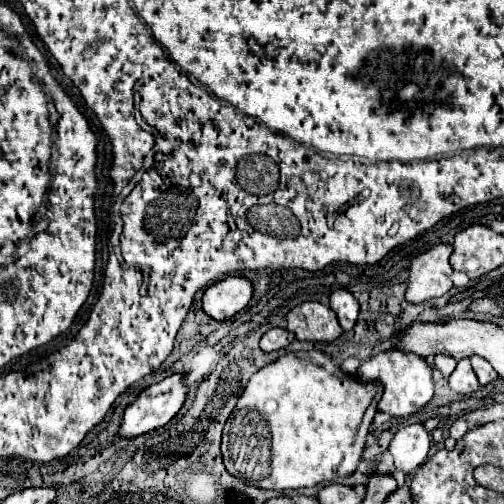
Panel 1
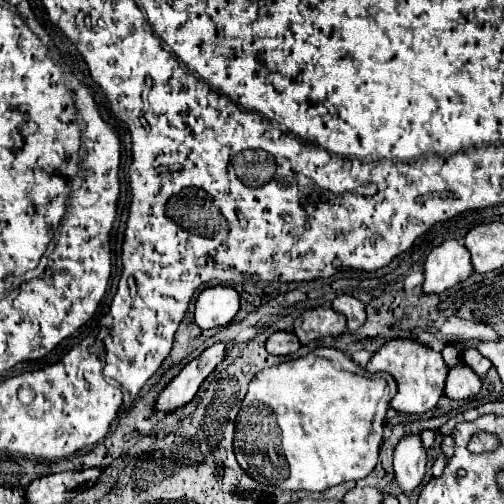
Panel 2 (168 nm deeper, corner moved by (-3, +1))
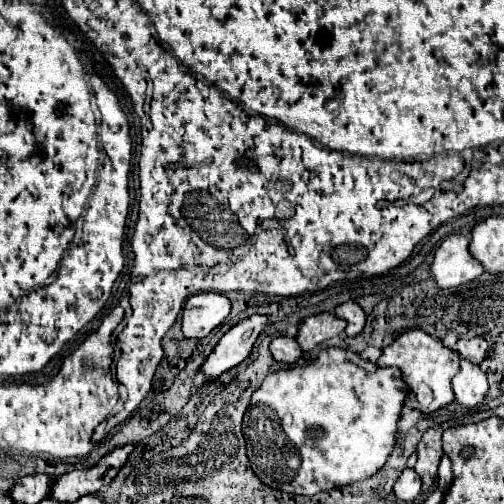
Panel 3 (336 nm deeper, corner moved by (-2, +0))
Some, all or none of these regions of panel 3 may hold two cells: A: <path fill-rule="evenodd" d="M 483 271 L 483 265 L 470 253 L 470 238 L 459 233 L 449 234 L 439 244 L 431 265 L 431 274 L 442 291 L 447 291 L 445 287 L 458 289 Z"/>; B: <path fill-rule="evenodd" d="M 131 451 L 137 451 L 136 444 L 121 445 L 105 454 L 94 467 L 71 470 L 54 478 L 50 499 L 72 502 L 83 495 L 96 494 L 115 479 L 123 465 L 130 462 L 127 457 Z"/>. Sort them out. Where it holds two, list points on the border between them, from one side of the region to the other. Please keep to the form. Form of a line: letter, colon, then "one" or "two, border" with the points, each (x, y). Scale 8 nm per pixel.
A: one
B: one

